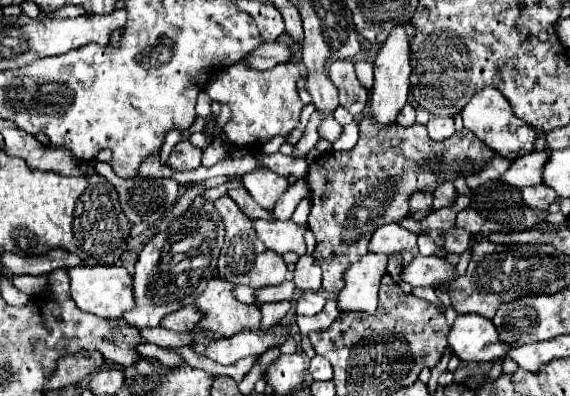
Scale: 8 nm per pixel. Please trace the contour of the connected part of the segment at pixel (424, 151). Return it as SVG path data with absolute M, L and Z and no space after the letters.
M364 117L358 125L360 139L352 151L324 153L308 169L312 189L308 229L316 237L314 261L324 271L322 289L332 295L338 295L344 287L348 265L368 253L372 233L380 225L396 223L408 215L408 197L414 191L434 193L440 183L454 181L456 175L468 177L494 157L494 153L468 129L438 143L428 137L426 125L420 123L410 127L394 123L384 129L378 127L372 117Z

